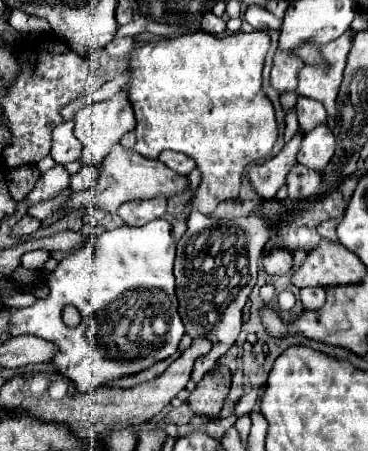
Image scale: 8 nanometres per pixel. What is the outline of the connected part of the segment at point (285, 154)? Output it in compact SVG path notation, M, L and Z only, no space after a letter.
M296 132L292 136L292 140L286 142L284 148L274 158L270 158L262 164L256 164L250 170L250 174L248 174L250 182L262 200L272 200L276 196L278 188L286 182L288 170L296 164L296 154L300 150L302 138L304 138L304 134Z

